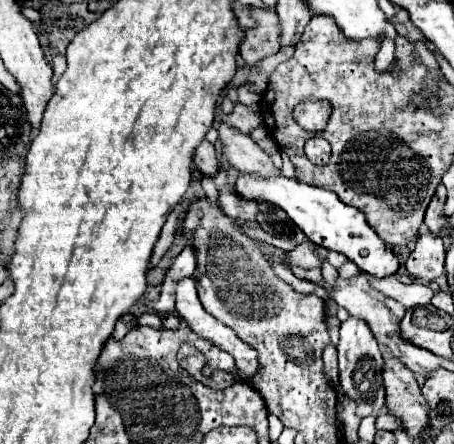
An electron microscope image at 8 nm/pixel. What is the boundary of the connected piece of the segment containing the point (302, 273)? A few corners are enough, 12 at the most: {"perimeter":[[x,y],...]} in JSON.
{"perimeter":[[292,267],[298,277],[322,283],[320,269],[300,269]]}

